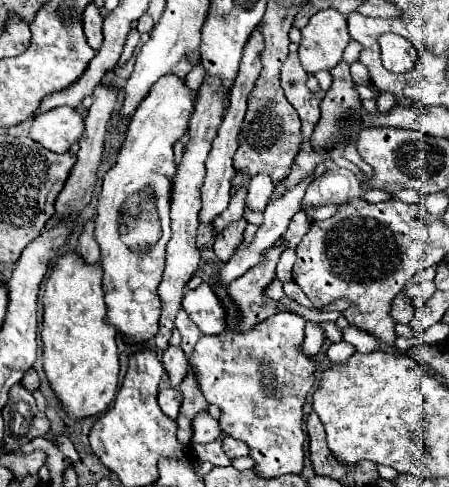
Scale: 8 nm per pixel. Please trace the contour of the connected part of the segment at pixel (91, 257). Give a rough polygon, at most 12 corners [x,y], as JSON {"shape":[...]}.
{"shape":[[95,216],[85,222],[79,252],[89,264],[99,260]]}

